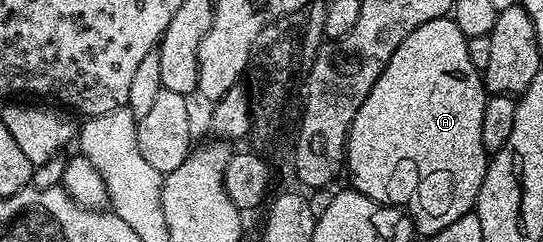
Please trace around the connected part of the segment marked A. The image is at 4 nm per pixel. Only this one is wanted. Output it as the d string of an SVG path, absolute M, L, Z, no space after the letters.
M445 16L414 28L414 32L410 32L410 36L398 44L382 76L378 76L374 88L370 88L362 108L358 108L352 125L348 127L346 174L348 170L352 177L351 189L370 196L370 200L375 202L400 206L411 196L412 186L418 185L420 178L441 174L444 178L460 178L460 186L454 187L445 196L444 202L448 206L433 208L433 220L445 226L469 213L476 205L476 197L490 161L489 151L482 144L485 101L484 79L481 71L470 64L468 38L459 30L454 18Z

